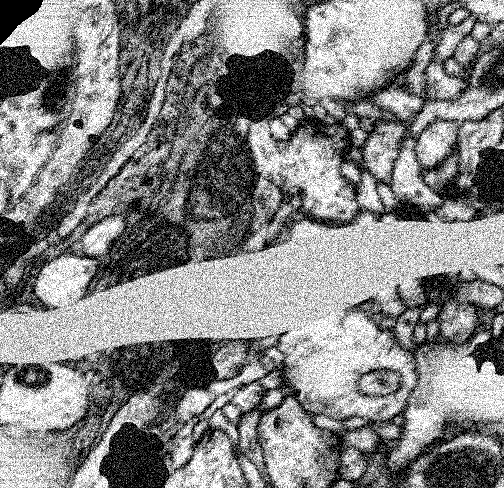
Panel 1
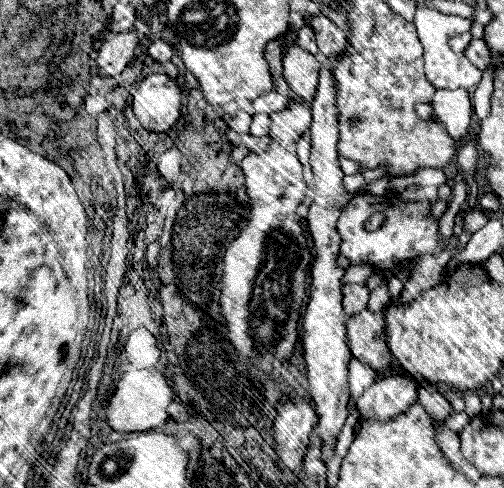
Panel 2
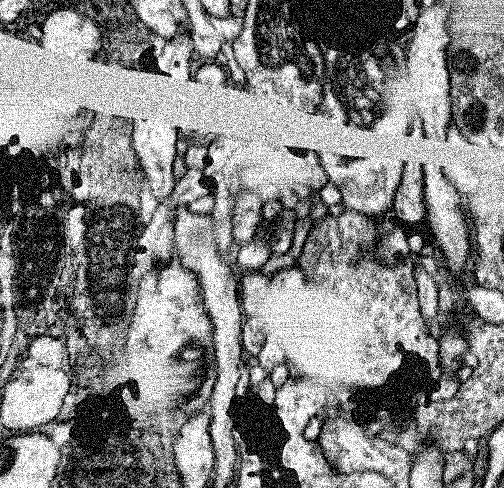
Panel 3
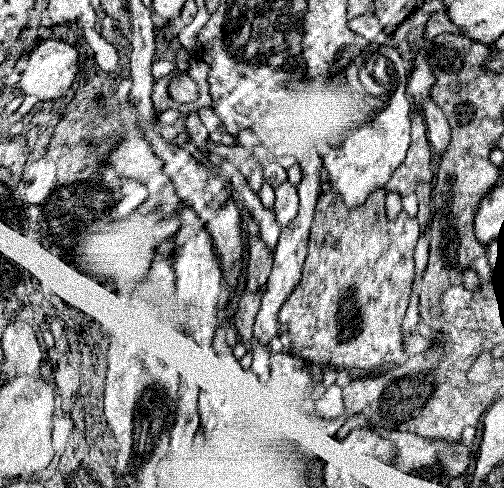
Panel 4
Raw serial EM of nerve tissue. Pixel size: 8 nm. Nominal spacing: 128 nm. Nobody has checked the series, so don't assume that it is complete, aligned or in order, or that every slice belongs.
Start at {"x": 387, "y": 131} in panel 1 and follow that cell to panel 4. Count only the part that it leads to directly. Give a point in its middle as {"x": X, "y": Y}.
{"x": 168, "y": 0}

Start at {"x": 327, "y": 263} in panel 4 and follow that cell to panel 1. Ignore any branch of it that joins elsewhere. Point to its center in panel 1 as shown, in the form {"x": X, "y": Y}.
{"x": 296, "y": 453}

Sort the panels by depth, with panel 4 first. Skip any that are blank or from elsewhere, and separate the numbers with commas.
4, 3, 2, 1

